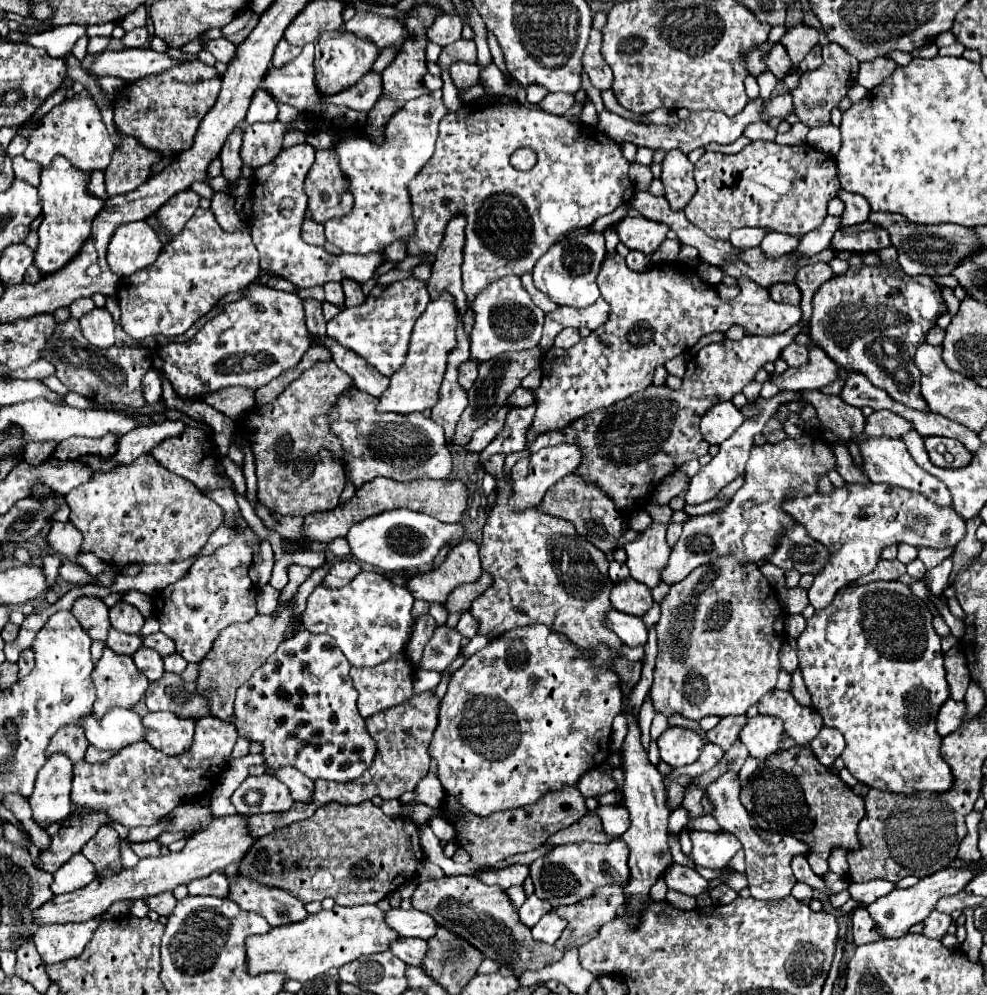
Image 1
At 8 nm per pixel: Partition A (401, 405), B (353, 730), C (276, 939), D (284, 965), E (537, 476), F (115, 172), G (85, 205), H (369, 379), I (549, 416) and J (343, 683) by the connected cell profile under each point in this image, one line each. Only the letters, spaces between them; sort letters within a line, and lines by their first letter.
A
B J
C D
E
F
G
H
I

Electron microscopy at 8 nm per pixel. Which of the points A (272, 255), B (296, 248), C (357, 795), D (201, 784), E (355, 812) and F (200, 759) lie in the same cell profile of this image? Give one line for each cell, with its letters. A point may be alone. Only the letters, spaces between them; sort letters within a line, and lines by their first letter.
A B
C
D F
E

